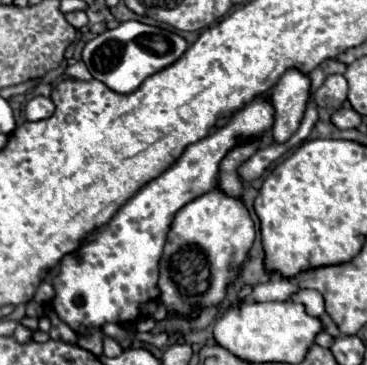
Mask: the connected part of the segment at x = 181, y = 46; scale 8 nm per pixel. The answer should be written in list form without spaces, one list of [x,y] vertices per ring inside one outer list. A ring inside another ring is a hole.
[[[129,20],[113,30],[101,32],[91,42],[87,42],[83,48],[83,62],[95,80],[119,94],[129,94],[135,92],[147,76],[173,64],[185,50],[187,42],[175,32]]]

